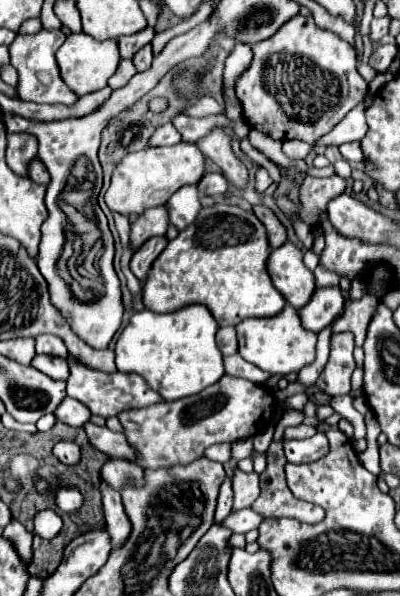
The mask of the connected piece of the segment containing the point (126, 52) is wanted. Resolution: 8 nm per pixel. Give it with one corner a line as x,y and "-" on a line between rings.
146,27
146,29
142,29
140,33
120,37
120,39
118,39
120,57
122,57
122,59
132,59
136,51
140,51
144,45
148,45
148,43
154,39
154,35
156,35
156,31
154,31
152,27

